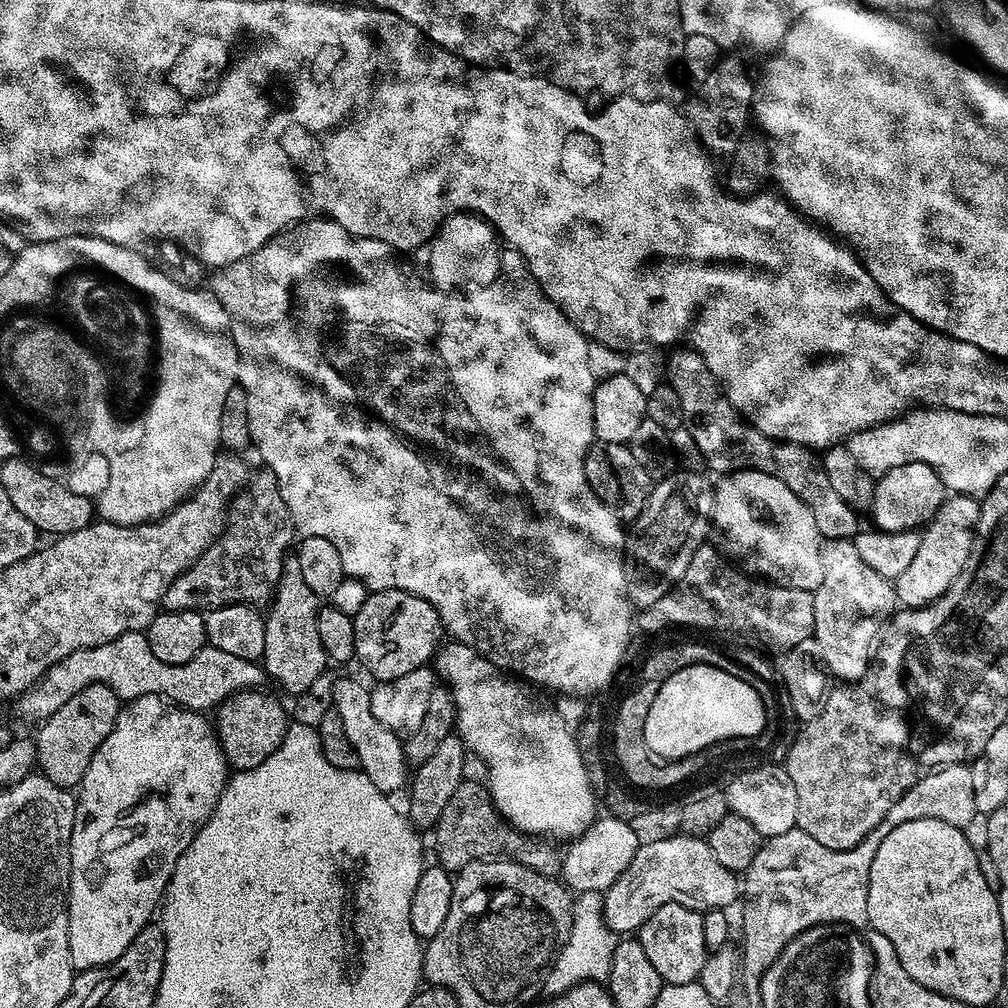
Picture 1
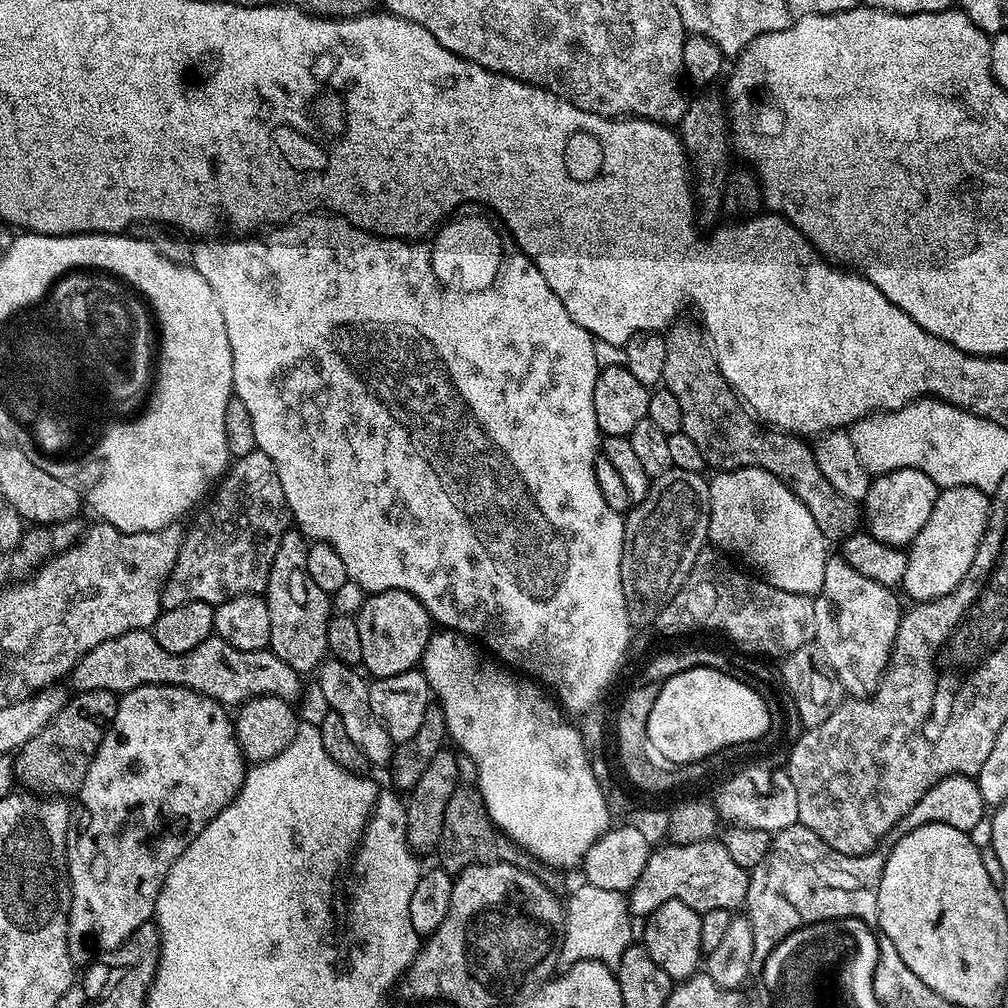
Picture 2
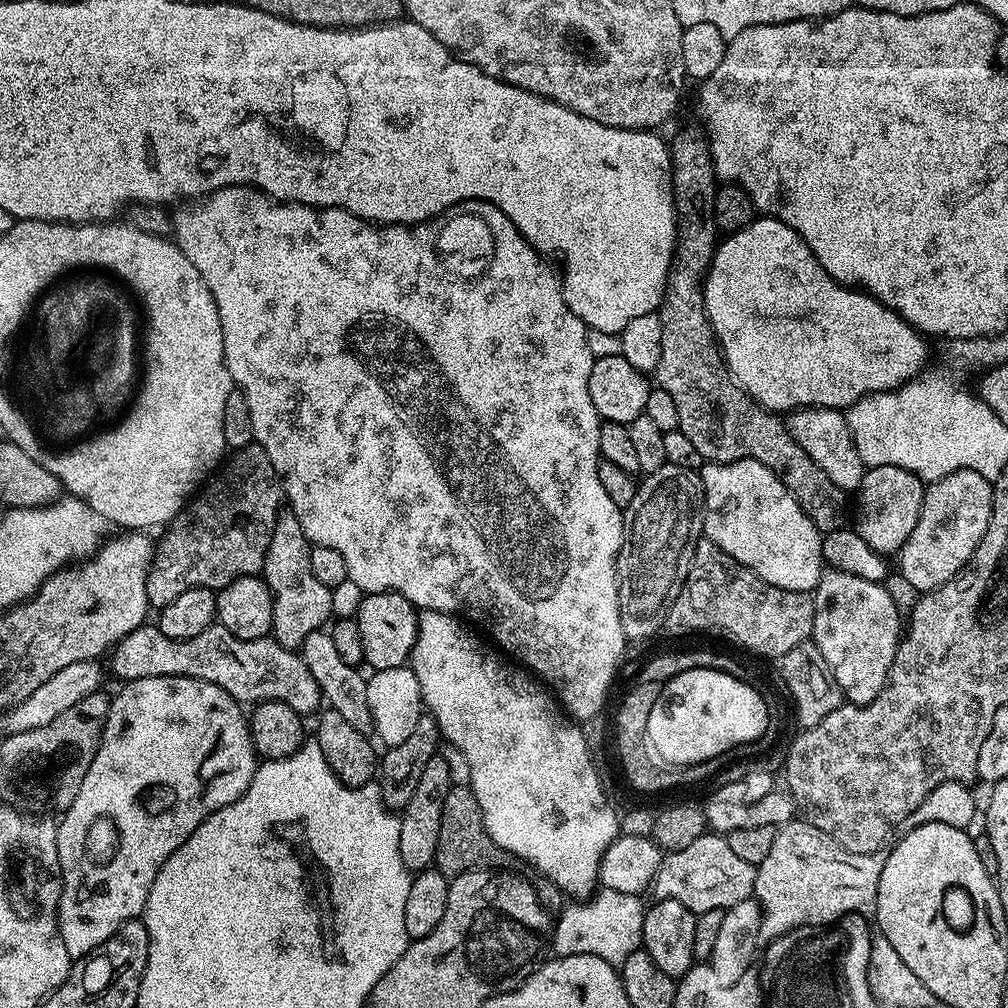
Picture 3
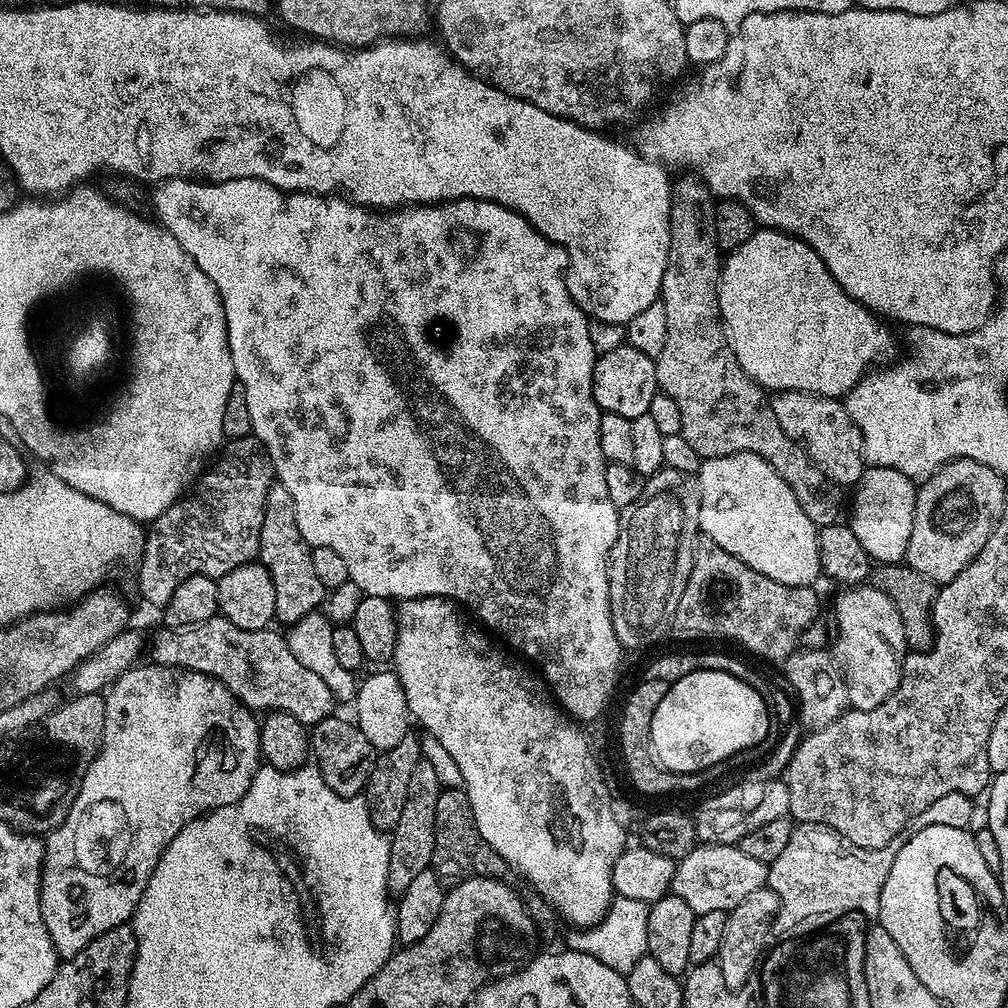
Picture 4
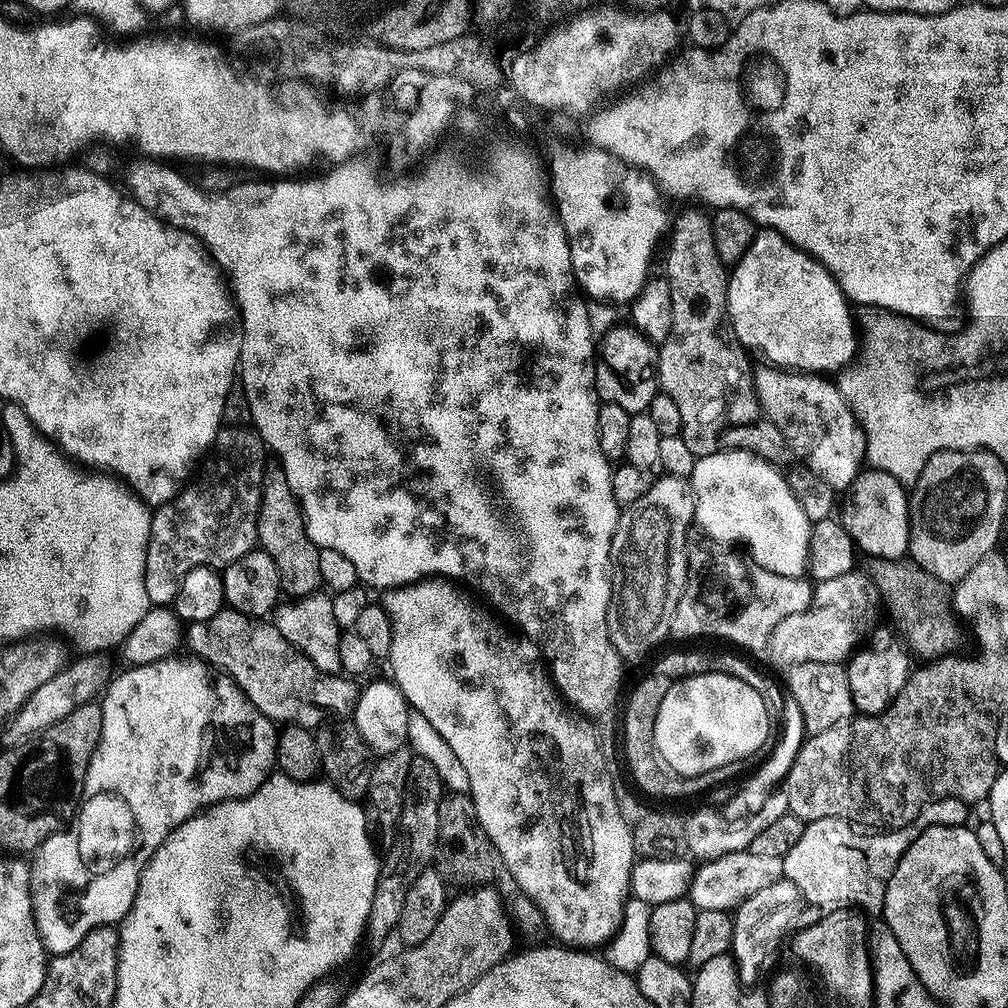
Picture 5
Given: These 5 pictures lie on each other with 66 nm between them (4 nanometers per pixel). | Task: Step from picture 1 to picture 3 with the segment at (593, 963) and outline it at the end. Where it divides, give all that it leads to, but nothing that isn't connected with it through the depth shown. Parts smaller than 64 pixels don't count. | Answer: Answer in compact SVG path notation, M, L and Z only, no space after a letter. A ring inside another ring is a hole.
M601 887L583 902L568 902L555 917L550 948L556 956L594 954L607 964L619 966L641 947L642 922L646 904L637 894L622 894L618 890Z

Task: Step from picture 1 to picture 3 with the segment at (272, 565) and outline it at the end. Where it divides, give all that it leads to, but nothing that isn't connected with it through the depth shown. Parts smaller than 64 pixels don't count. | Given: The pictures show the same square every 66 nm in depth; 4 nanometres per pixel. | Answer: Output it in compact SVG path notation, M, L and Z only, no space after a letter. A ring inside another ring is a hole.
M250 443L244 448L235 449L223 461L219 472L207 481L203 491L189 499L180 513L167 525L168 533L158 540L152 569L148 572L146 582L148 603L153 609L165 608L167 604L174 602L174 598L178 598L178 594L182 594L182 590L219 590L225 588L232 580L243 576L260 576L264 571L270 534L274 534L274 522L282 511L282 481L270 462L270 454L266 454L261 444Z

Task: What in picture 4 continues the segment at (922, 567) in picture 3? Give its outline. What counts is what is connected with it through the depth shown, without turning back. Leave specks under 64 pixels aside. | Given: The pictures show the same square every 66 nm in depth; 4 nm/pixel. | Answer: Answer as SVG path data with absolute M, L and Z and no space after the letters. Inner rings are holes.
M952 460L940 467L930 479L923 481L916 490L916 509L914 510L914 530L910 530L908 555L906 563L918 574L931 580L937 586L951 582L954 577L986 546L986 538L994 530L998 518L1002 514L1002 502L1006 498L1004 492L1005 477L999 472L990 470L990 466L982 466L982 462L973 460Z

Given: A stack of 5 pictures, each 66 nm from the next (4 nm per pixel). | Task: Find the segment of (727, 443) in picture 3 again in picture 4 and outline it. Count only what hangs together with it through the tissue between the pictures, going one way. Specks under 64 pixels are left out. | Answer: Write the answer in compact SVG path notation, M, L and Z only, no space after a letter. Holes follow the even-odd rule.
M680 174L680 177L675 177L670 210L670 250L668 260L664 263L659 294L666 310L666 347L660 356L655 357L656 382L659 391L674 398L674 403L682 413L680 435L690 442L690 446L694 446L694 450L698 450L701 458L709 460L739 452L758 454L758 458L766 461L782 477L786 486L790 486L794 498L798 498L798 506L806 510L806 518L810 518L817 529L822 529L841 519L841 489L809 458L807 450L801 444L795 444L784 433L782 426L778 426L778 418L774 418L774 410L765 389L753 382L742 366L738 366L738 358L734 358L724 324L720 321L716 288L720 285L722 253L714 230L716 206L712 191L699 176Z

